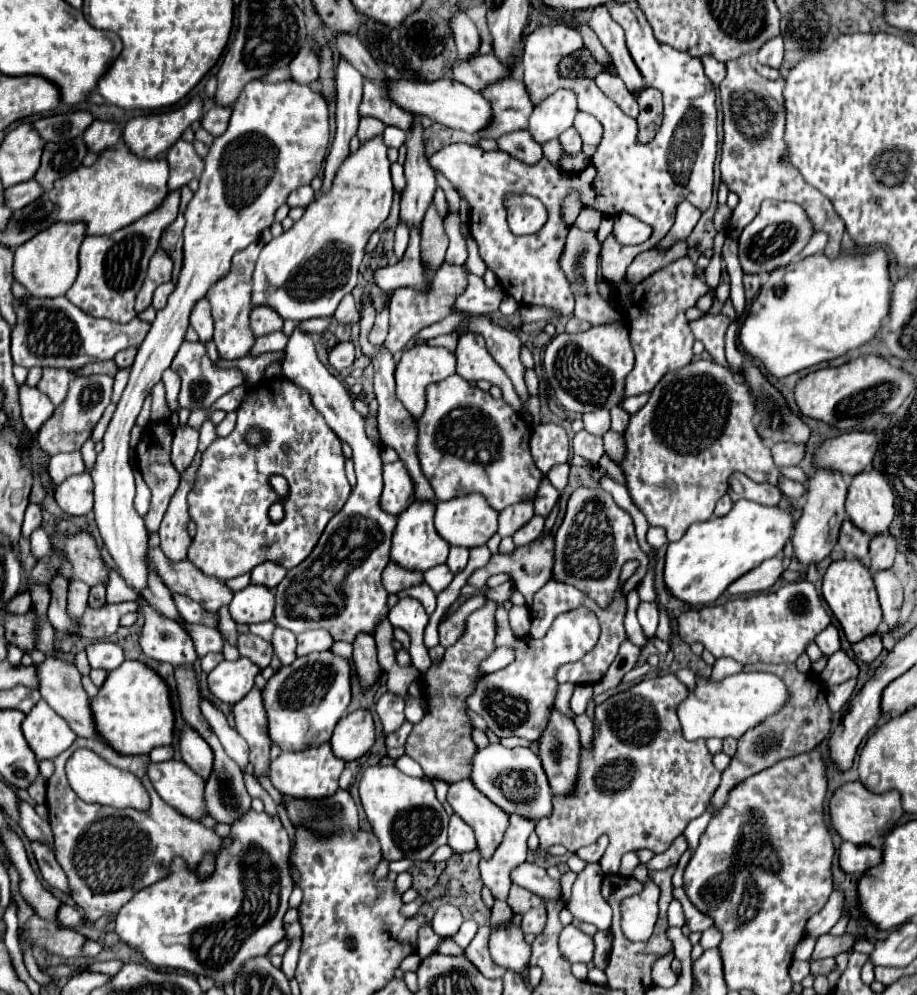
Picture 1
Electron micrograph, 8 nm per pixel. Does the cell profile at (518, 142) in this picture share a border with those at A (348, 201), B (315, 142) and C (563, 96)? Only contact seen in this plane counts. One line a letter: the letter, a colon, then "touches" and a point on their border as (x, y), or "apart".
A: apart
B: apart
C: touches (533, 137)

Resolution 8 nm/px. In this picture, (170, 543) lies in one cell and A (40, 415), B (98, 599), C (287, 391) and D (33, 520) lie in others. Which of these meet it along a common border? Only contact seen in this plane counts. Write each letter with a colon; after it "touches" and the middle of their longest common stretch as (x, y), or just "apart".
A: apart
B: apart
C: touches (192, 487)
D: apart

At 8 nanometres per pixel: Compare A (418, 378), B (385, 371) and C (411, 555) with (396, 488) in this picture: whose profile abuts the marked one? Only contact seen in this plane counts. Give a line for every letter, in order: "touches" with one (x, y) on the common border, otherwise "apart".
A: apart
B: touches (409, 477)
C: touches (405, 509)

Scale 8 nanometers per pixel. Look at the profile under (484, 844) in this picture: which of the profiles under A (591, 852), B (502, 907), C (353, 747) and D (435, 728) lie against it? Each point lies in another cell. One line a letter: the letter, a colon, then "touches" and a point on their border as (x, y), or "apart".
A: apart
B: apart
C: apart
D: touches (459, 781)

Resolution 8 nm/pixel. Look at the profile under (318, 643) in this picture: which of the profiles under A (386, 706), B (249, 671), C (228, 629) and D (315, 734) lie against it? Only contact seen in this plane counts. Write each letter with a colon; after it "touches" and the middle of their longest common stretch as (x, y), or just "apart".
A: apart
B: apart
C: apart
D: touches (314, 651)

